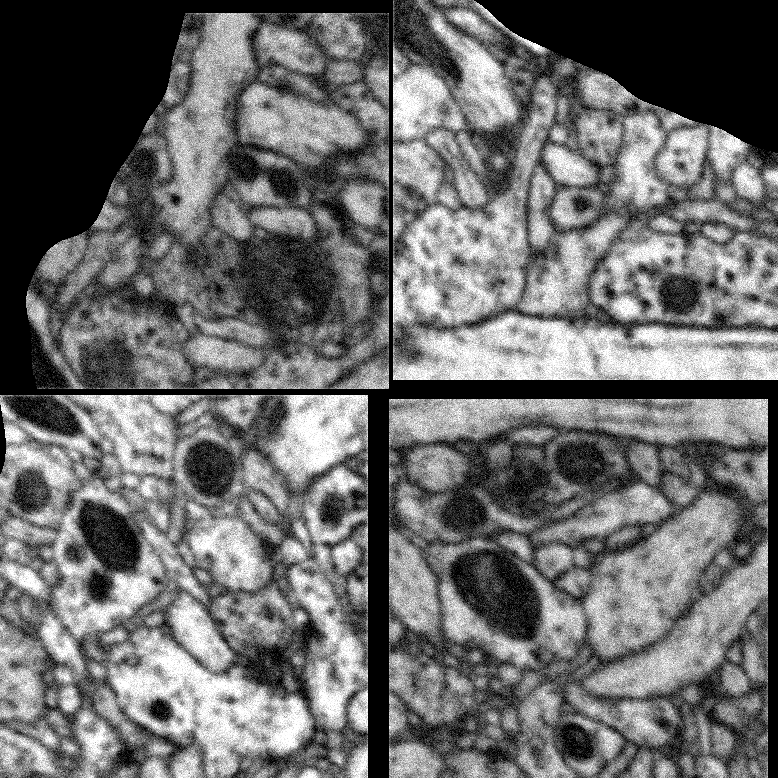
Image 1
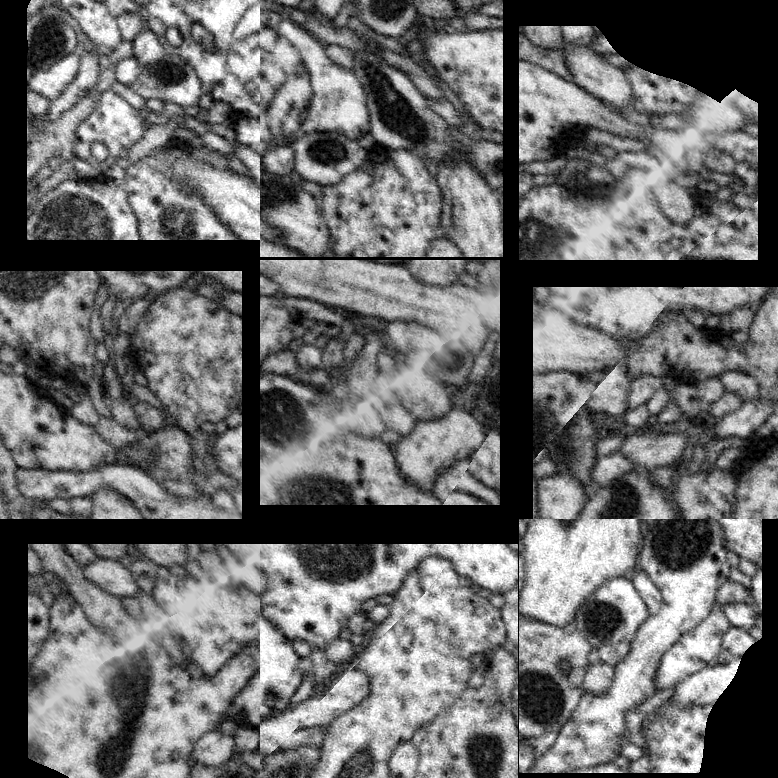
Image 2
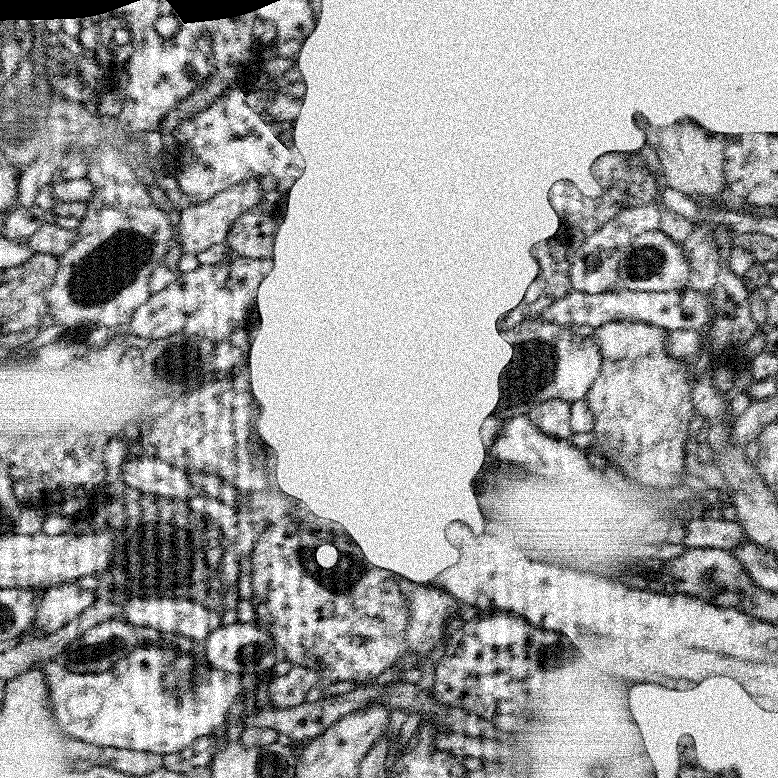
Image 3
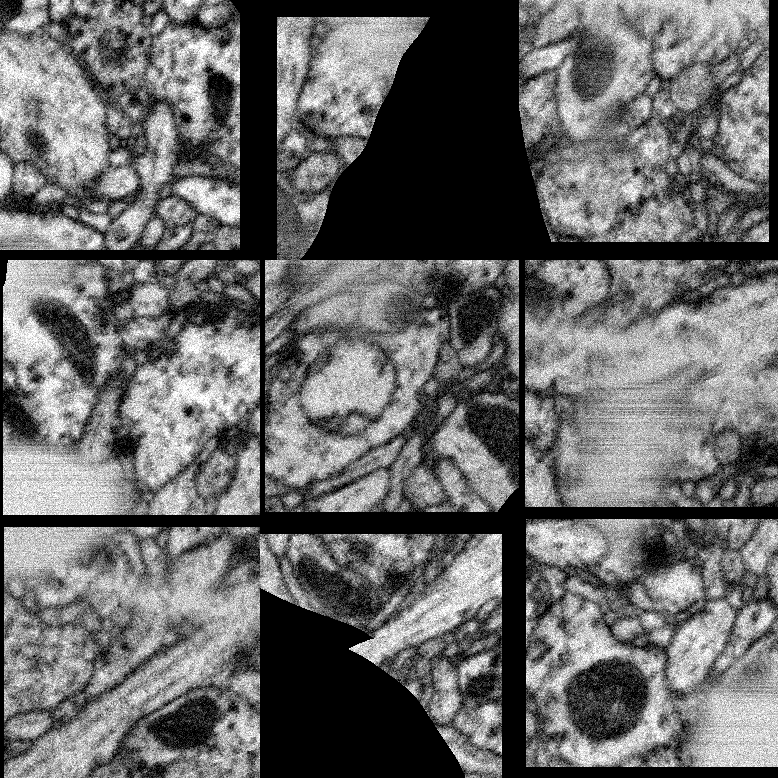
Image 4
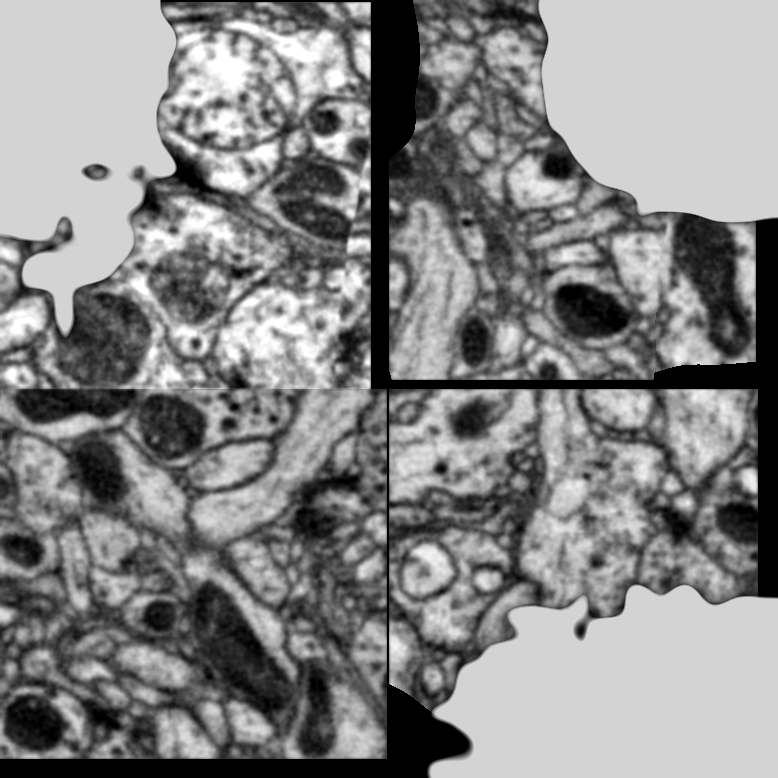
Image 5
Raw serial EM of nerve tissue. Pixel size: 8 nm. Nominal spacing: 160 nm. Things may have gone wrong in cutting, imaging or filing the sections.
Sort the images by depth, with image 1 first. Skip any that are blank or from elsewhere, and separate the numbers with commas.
1, 3, 4, 2, 5

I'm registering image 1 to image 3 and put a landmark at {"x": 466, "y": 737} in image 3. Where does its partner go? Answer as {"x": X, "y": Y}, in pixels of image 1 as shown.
{"x": 625, "y": 197}

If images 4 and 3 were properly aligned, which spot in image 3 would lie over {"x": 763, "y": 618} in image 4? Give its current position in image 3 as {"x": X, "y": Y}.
{"x": 564, "y": 320}

